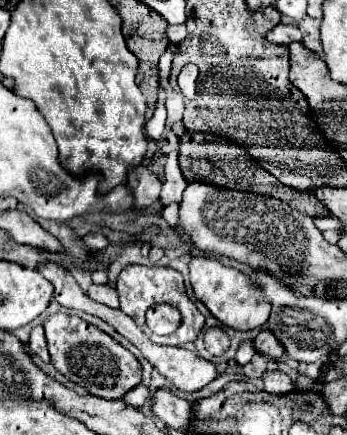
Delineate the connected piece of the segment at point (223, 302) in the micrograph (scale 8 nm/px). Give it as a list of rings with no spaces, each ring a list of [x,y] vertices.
[[[195,257],[189,265],[191,269],[191,285],[193,293],[203,305],[227,327],[239,329],[239,331],[253,331],[259,329],[267,323],[269,319],[269,303],[249,287],[249,281],[245,279],[243,273],[239,273],[233,267],[225,267],[215,259],[205,259],[205,257]]]

